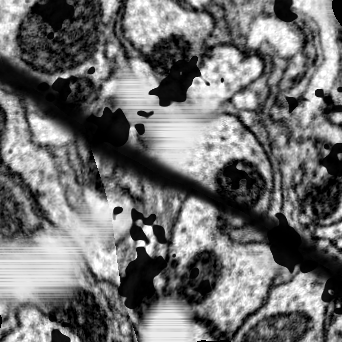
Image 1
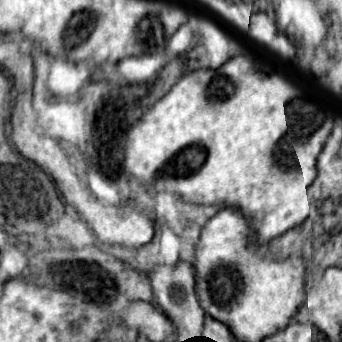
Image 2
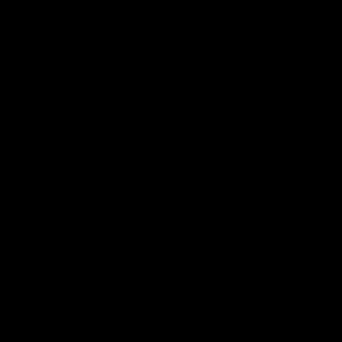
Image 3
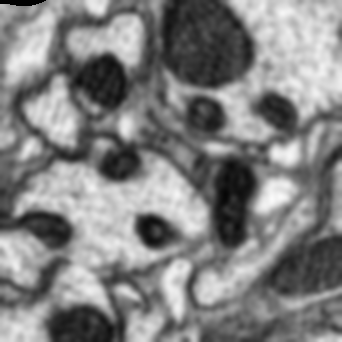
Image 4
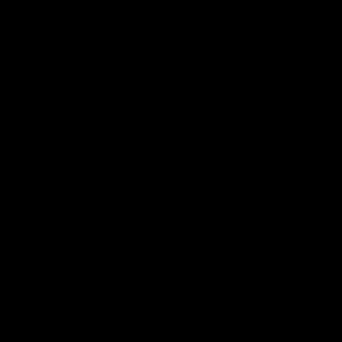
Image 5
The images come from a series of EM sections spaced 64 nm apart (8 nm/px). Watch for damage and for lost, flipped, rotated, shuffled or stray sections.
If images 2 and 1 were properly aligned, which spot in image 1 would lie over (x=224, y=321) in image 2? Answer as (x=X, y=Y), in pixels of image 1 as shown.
(x=203, y=317)

